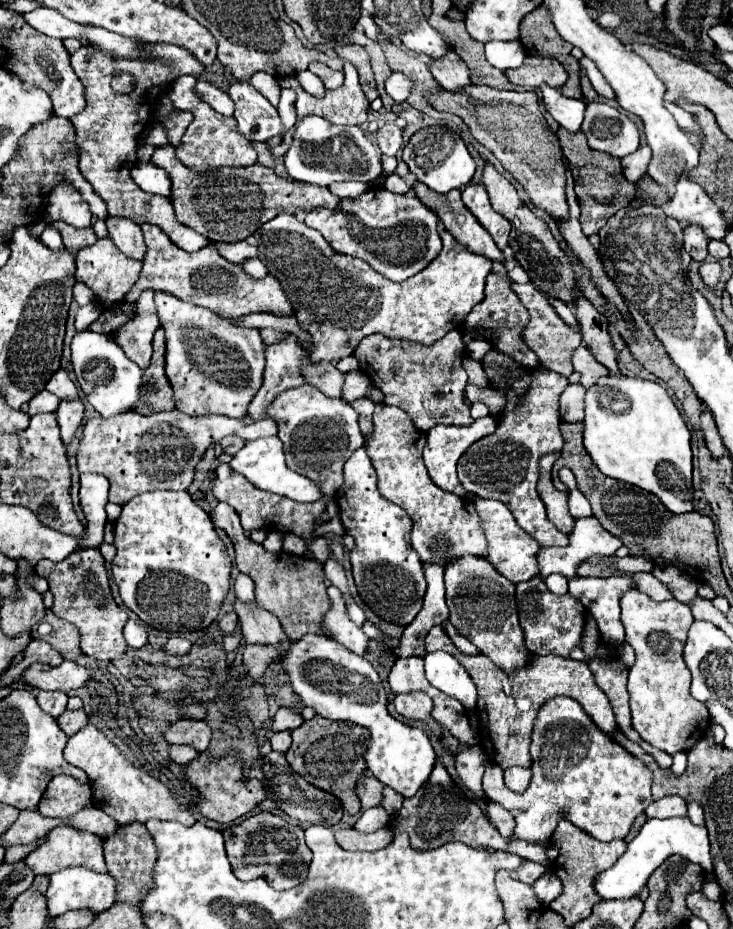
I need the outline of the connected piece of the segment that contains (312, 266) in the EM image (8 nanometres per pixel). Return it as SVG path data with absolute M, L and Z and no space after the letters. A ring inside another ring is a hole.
M290 214L276 216L274 220L266 222L260 230L256 230L242 242L220 242L214 244L214 248L220 250L220 256L224 256L232 264L242 264L248 258L262 260L264 266L268 268L268 274L280 280L300 328L310 334L312 362L322 362L322 360L338 362L346 356L352 356L356 344L368 334L380 332L386 338L402 338L422 344L434 344L452 328L460 332L464 330L464 320L468 312L484 300L484 282L492 270L492 262L486 256L474 254L468 248L464 248L464 244L460 244L450 232L442 232L440 238L444 244L442 252L422 272L404 282L392 282L382 274L378 274L376 270L372 270L370 264L334 252L332 246L326 244L320 232L308 228L304 222L298 222Z

